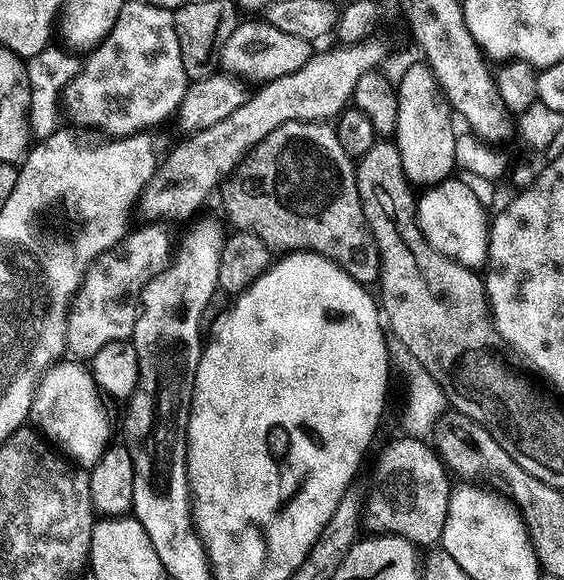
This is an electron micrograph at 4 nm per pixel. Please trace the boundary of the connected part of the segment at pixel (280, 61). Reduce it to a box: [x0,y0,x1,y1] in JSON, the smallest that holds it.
[219,19,315,83]

